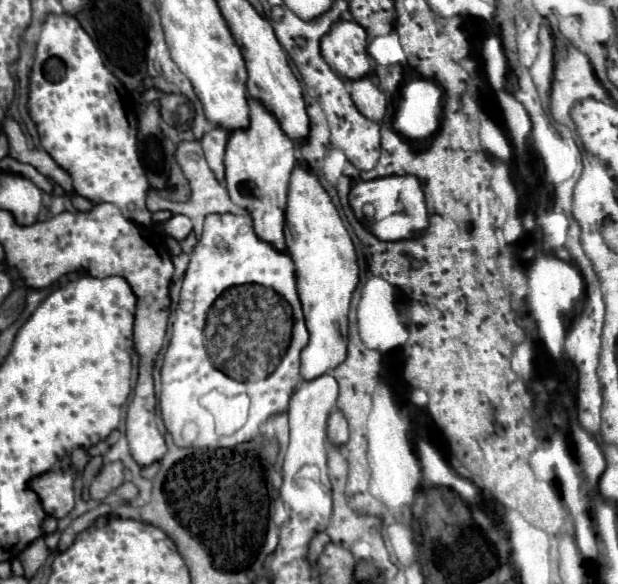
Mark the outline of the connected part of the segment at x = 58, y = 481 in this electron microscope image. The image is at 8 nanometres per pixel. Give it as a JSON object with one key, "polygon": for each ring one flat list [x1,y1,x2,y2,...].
{"polygon":[[76,448,70,456,70,466,62,470,50,470,46,474,34,476,28,488,38,494,40,504,46,514,54,518,64,518,74,508,74,480,80,470,88,464,90,456,86,448]]}

